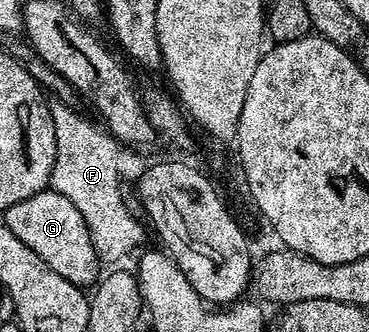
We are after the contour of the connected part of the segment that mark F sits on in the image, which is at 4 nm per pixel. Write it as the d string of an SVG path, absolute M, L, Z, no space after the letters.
M55 100L50 103L50 108L57 140L57 156L51 173L50 189L65 196L65 200L69 200L69 204L81 212L91 232L100 263L122 263L119 261L126 254L134 255L144 243L142 244L143 226L139 223L140 219L125 208L125 191L119 187L120 143L102 125L94 126L89 119L82 118L72 103Z

